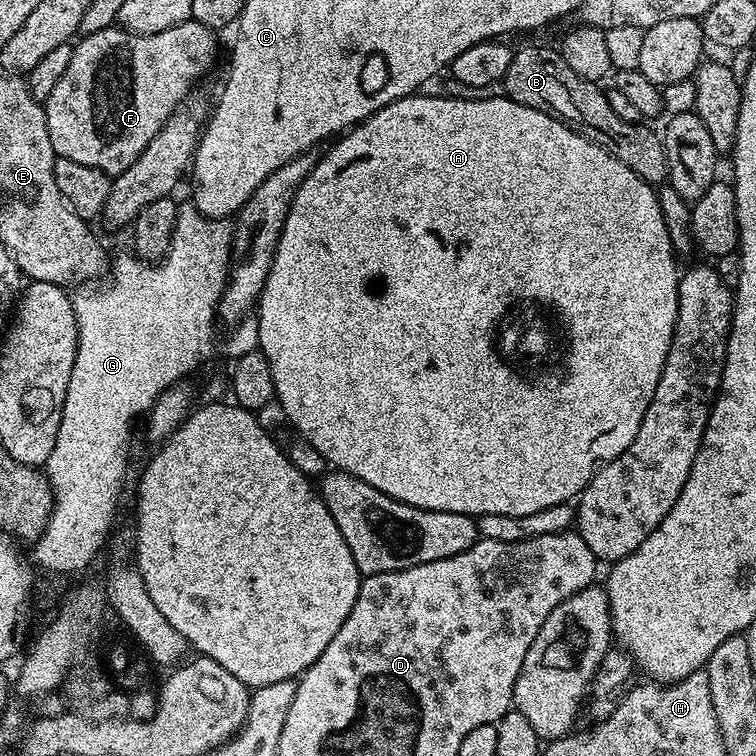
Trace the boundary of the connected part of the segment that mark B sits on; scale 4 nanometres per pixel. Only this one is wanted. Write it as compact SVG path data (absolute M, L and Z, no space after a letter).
M517 47L504 75L503 88L503 95L507 99L560 120L568 128L574 129L579 136L594 141L610 154L614 154L618 162L626 162L626 166L630 166L630 170L634 170L634 174L638 174L638 178L642 178L647 184L660 186L667 181L668 159L663 139L657 133L655 136L650 129L643 128L643 123L631 124L618 118L618 114L610 110L607 91L595 80L578 78L578 74L574 74L574 70L566 66L555 47Z

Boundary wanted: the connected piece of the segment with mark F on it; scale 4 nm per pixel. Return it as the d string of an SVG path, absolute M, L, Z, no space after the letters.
M189 18L178 26L170 26L170 30L158 30L158 34L138 34L113 26L83 37L81 44L77 43L72 49L66 74L58 78L58 86L54 86L48 99L43 101L50 146L54 146L57 157L82 162L82 166L94 166L113 178L134 166L138 154L150 146L176 107L195 89L192 87L196 80L211 70L216 60L216 36L213 29Z

